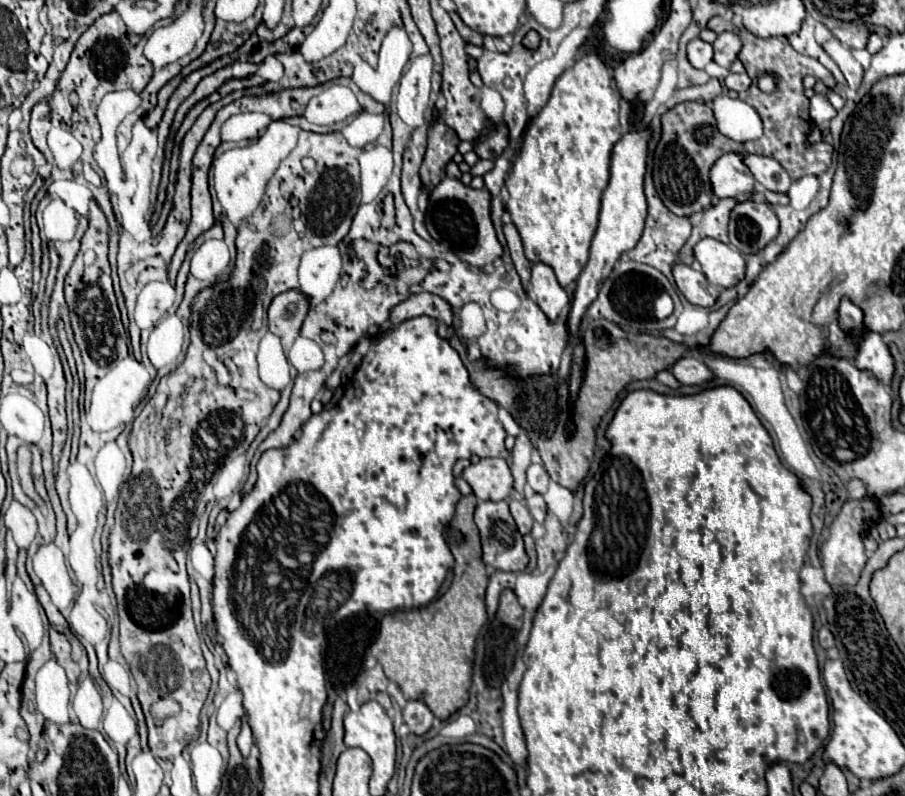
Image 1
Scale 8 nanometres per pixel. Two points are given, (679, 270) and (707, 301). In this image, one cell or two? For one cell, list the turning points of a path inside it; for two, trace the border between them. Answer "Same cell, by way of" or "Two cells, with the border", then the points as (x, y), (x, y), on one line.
Same cell, by way of (692, 283)

